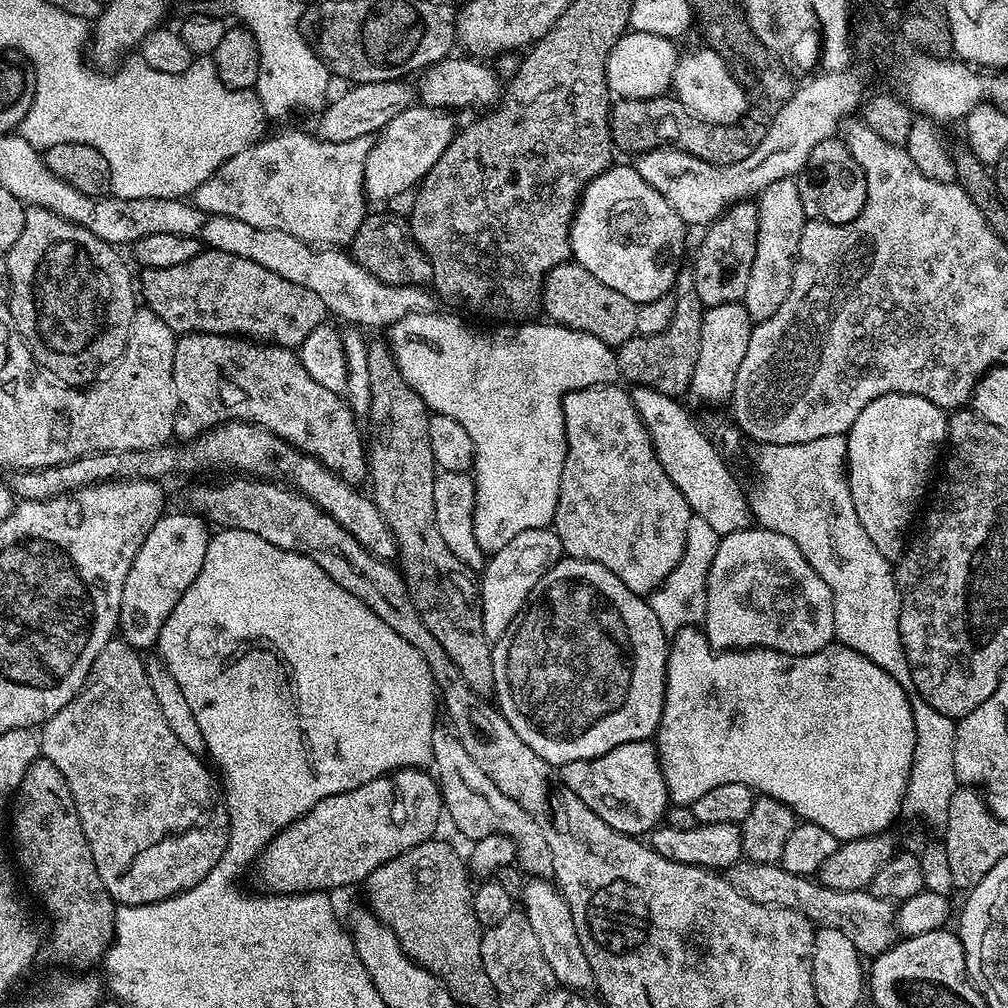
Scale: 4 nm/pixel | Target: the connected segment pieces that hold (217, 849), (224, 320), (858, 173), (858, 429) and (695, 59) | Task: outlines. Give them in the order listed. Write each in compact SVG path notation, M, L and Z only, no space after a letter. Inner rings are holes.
M114 638L102 646L102 654L94 658L90 666L90 674L79 694L71 700L58 714L54 714L39 729L38 739L40 742L40 756L49 760L66 778L66 782L72 791L72 797L78 810L78 818L82 822L82 830L86 834L86 842L90 846L90 854L94 854L94 866L106 886L106 890L112 895L117 905L129 904L130 906L142 906L153 904L159 900L165 900L171 896L185 892L187 888L193 888L222 858L228 841L228 806L224 803L222 788L219 783L212 781L208 773L209 765L203 764L201 757L192 753L174 736L174 733L166 724L166 719L159 709L158 698L154 696L150 682L147 680L145 661L140 658L141 653L131 648L123 638Z
M202 250L182 266L145 268L139 274L138 292L144 295L143 303L177 334L205 332L296 350L329 315L318 294L286 282L274 270L266 270L250 258L238 258L238 254Z
M840 138L820 141L814 147L796 180L798 194L802 194L802 210L808 220L821 219L831 224L845 224L858 218L866 202L868 178L865 165L860 165L852 152L853 149Z
M901 392L874 398L874 402L854 418L854 426L846 434L848 485L854 510L858 510L858 522L862 522L862 530L866 530L870 542L890 562L900 558L900 531L911 522L924 491L925 496L929 491L928 475L932 467L933 472L937 467L947 438L945 409L921 396Z
M700 46L697 52L688 52L685 56L683 53L677 59L671 91L692 115L710 123L736 124L750 112L748 96L742 86L732 77L731 70L724 65L724 59L707 46Z

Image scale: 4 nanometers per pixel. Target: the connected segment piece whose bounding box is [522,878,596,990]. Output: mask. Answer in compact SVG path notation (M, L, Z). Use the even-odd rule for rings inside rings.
M544 878L529 879L523 885L522 910L538 937L538 946L542 946L542 954L550 966L553 981L568 990L591 989L596 979L590 970L590 962L586 962L586 950L582 950L582 942L578 938L574 914L570 914L570 906L555 883Z

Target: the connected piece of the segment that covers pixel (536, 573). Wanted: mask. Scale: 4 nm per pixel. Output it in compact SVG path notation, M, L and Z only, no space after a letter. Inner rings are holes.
M535 528L534 530L522 530L515 538L510 538L502 550L491 553L478 576L478 591L480 593L480 613L482 614L482 630L489 642L500 640L510 630L510 626L516 623L520 613L524 610L524 603L528 596L538 586L541 578L548 573L553 566L564 556L564 547L558 538L558 534L551 528Z

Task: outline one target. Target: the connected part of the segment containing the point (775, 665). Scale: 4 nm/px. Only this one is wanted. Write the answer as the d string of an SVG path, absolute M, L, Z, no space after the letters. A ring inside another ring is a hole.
M699 627L683 628L670 640L662 718L654 737L664 778L668 781L671 803L690 806L695 800L702 798L706 790L714 790L714 786L722 786L726 782L742 782L753 793L782 802L801 821L830 830L837 842L887 833L888 827L895 822L896 815L899 817L902 812L904 791L908 789L908 775L912 769L912 755L916 745L914 714L910 710L908 693L902 690L902 686L898 686L898 682L894 682L894 678L890 678L890 674L886 674L886 670L882 670L882 666L874 666L870 658L839 642L833 642L828 647L805 656L791 656L769 648L713 650L708 646L708 637Z

